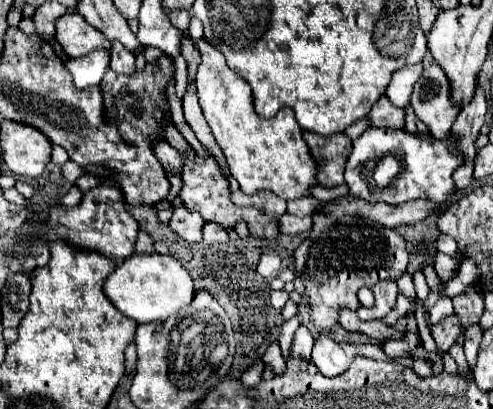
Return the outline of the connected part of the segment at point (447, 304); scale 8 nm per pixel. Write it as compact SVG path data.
M442 298L438 300L432 310L430 310L430 324L438 324L438 320L444 320L448 316L454 316L454 306L452 306L452 300L450 298Z

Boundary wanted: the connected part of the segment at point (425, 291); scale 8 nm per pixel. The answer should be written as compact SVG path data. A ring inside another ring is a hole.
M416 271L414 273L413 283L415 286L418 300L423 305L427 298L429 297L431 290L427 284L424 274L421 271Z

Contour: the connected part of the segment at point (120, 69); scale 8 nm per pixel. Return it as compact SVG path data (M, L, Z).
M112 42L110 68L116 74L126 74L126 76L132 76L136 72L134 70L134 56L124 46L120 46L120 42Z

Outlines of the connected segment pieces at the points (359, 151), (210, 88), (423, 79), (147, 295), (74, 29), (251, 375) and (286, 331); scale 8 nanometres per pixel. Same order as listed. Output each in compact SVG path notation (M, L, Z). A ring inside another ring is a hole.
M368 128L354 140L354 150L346 162L346 172L344 172L346 184L356 198L362 198L368 202L384 202L394 206L420 198L432 198L436 202L444 202L456 190L452 182L452 172L464 162L458 158L458 154L450 152L448 144L450 144L448 138L446 140L436 140L432 136L416 138L404 130ZM384 154L396 156L401 161L402 170L392 180L393 184L388 184L386 188L378 188L372 180L372 170L374 170L374 162ZM422 190L424 190L424 196L422 196Z
M190 38L198 48L202 62L196 74L196 90L202 112L212 128L216 144L222 148L230 174L238 180L244 194L272 190L284 200L308 196L308 188L316 184L316 164L302 138L302 128L292 108L282 108L274 118L260 118L252 104L252 90L244 78L234 74L224 54L204 38Z
M436 64L424 68L424 74L414 84L410 104L430 134L446 136L458 116L458 110L448 102L448 80Z
M134 254L106 278L104 292L122 314L138 324L148 324L164 322L168 316L180 314L192 302L196 290L188 270L174 256Z
M64 14L56 20L56 40L70 58L84 56L96 48L110 48L110 42L80 14Z
M255 360L253 364L243 373L241 381L246 388L255 387L261 380L265 365L261 360Z
M296 312L296 316L292 316L288 322L284 322L284 326L280 328L280 348L282 348L282 356L288 356L288 348L292 342L292 334L294 330L300 326L300 312Z

